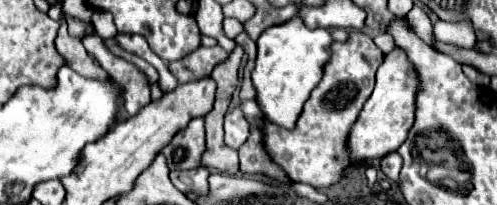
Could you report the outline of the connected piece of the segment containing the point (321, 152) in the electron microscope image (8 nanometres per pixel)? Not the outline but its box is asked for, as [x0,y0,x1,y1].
[263,32,383,188]

